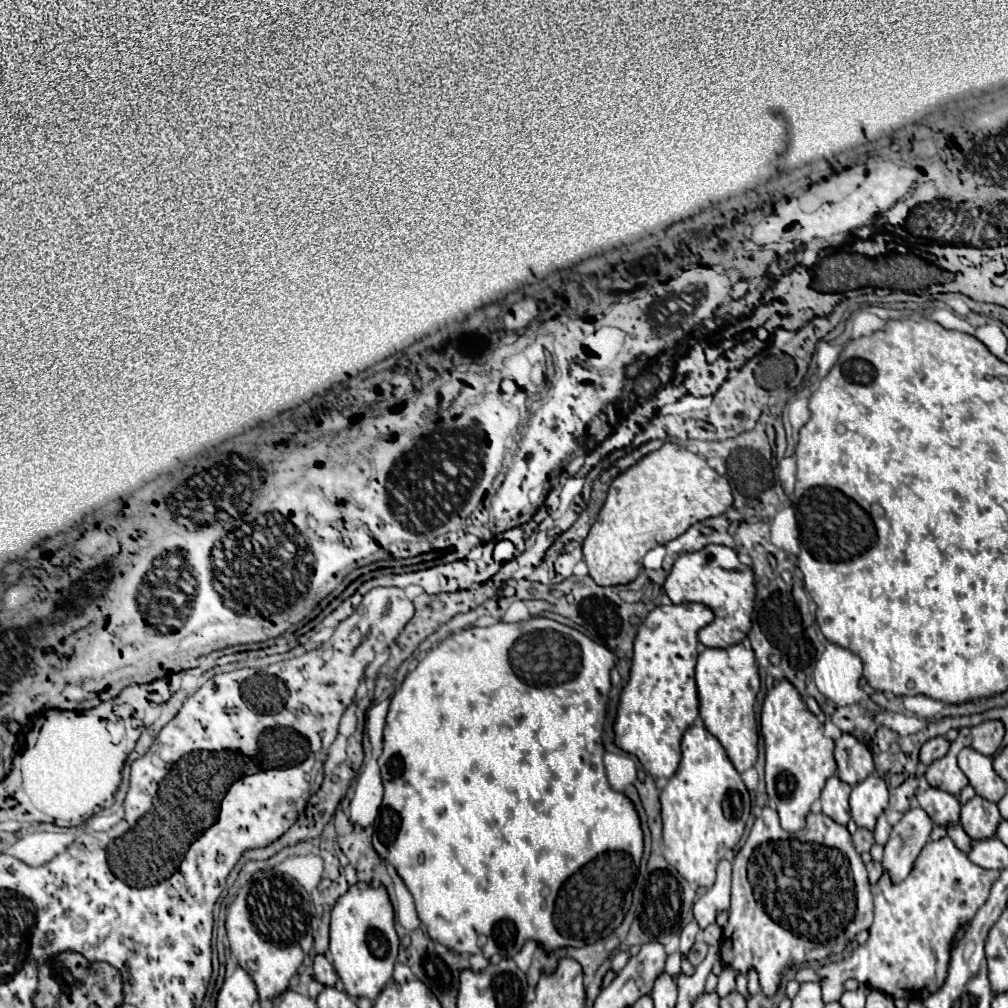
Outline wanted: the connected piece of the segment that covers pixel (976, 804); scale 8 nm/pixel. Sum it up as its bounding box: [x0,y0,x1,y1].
[960,796,998,840]

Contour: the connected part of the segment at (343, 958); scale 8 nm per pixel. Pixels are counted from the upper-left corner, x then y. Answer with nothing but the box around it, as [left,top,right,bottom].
[330,882,398,1000]

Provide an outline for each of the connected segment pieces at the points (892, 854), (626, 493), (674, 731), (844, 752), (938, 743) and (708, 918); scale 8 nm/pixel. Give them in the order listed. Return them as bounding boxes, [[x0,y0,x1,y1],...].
[[884,808,932,882],[582,442,732,586],[614,602,712,778],[836,734,874,786],[920,736,950,764],[694,860,732,928]]

